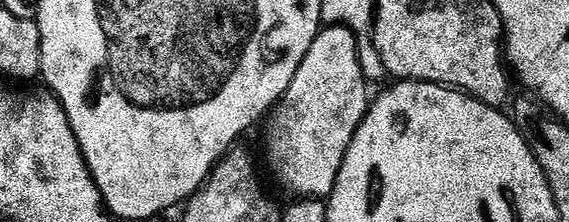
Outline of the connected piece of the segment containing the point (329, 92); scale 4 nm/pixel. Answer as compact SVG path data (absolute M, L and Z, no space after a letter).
M324 26L313 45L309 45L309 53L305 53L297 73L293 73L289 89L285 89L266 120L267 163L271 166L272 173L292 191L292 196L319 200L326 200L331 196L341 173L341 165L345 161L345 153L361 121L367 116L369 84L361 73L358 44L358 38L349 28Z

